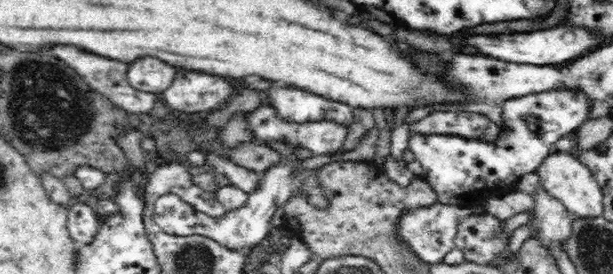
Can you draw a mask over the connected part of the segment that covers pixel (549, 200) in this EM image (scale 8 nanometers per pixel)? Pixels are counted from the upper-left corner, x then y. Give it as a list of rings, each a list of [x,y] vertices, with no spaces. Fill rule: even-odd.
[[[529,172],[520,178],[515,188],[535,196],[528,225],[533,230],[533,237],[543,243],[548,253],[555,257],[566,250],[567,240],[573,234],[571,228],[575,216],[559,199],[543,192],[537,184],[538,180],[536,172]]]

